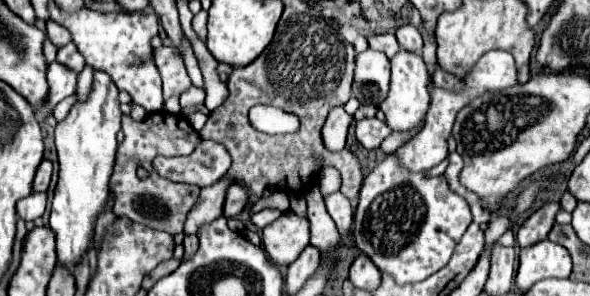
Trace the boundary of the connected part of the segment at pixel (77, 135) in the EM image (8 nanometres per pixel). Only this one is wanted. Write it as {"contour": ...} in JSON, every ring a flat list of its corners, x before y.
{"contour":[[96,70,92,92,84,102,76,102,68,116,56,126,56,150,58,150,58,186,52,200,50,230,56,234,58,262,68,270,80,262,88,250,88,240,92,234,94,220,102,212,108,200,108,180,116,156,116,134,120,130,120,100,118,88,112,78]]}

